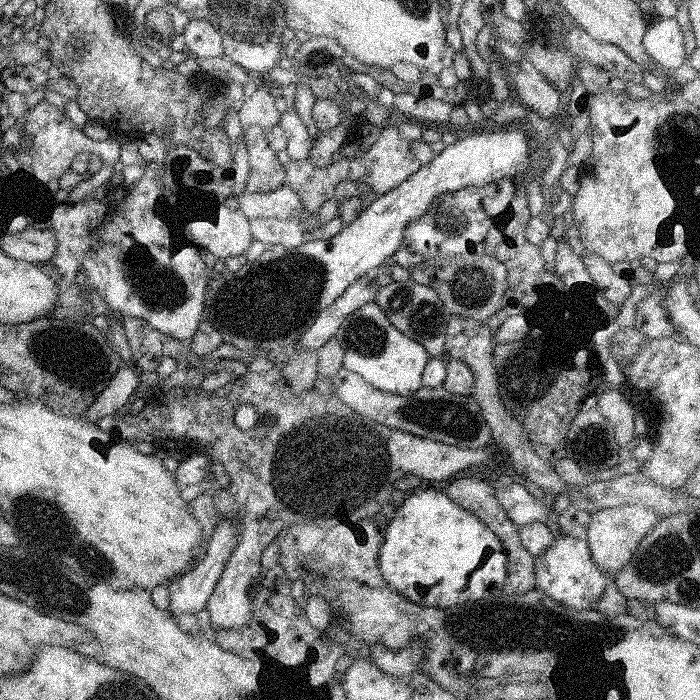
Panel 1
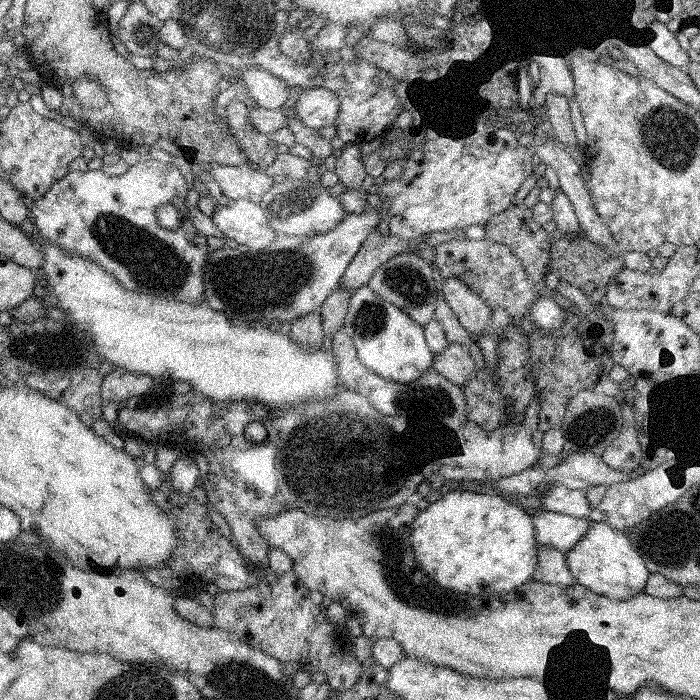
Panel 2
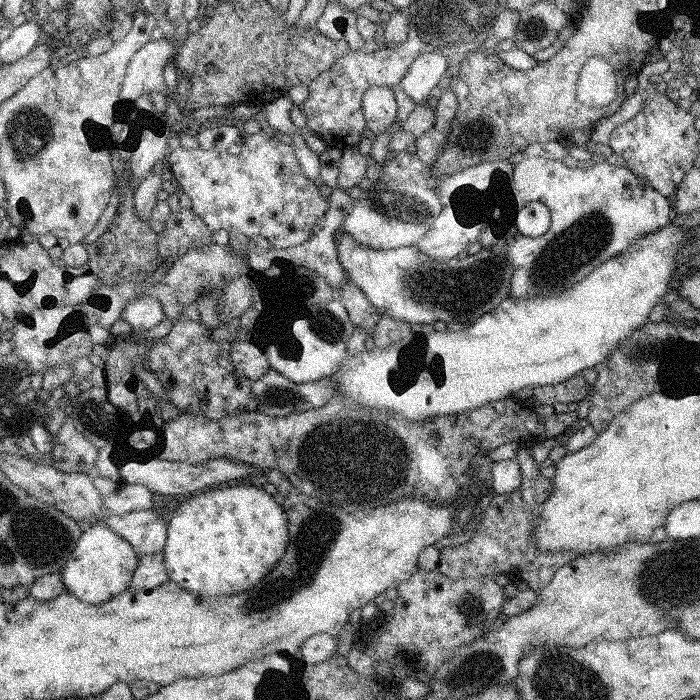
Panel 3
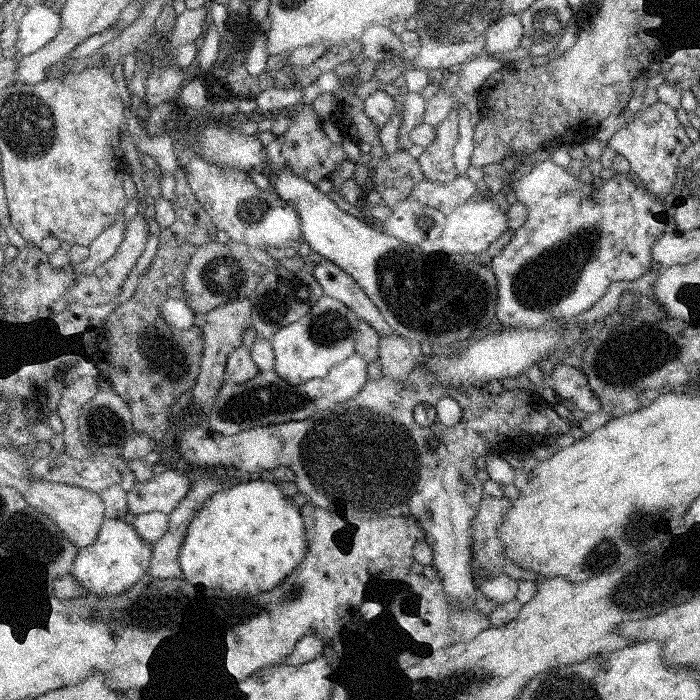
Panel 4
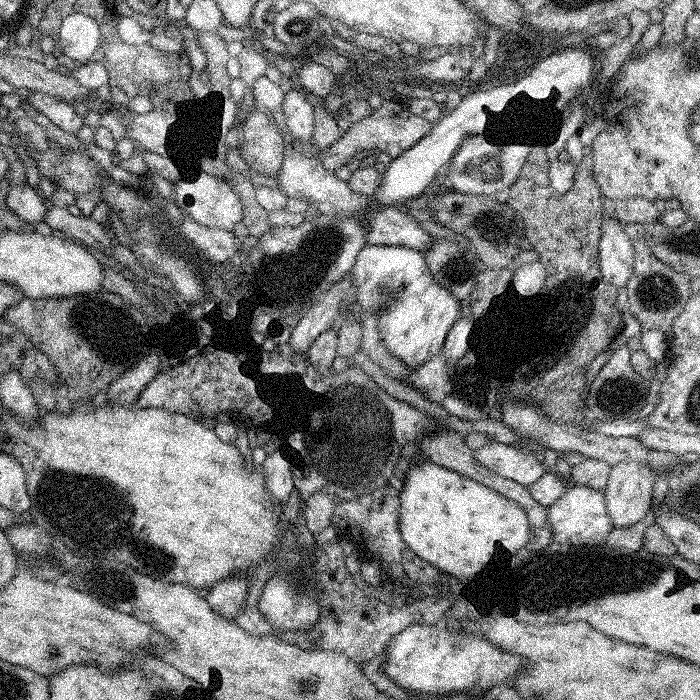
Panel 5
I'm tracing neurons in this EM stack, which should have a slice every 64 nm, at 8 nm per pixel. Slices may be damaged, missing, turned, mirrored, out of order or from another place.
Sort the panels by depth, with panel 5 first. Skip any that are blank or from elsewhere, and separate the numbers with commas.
5, 1, 4, 2, 3

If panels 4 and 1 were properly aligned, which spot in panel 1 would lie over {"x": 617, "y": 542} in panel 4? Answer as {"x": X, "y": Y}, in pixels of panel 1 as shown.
{"x": 73, "y": 541}

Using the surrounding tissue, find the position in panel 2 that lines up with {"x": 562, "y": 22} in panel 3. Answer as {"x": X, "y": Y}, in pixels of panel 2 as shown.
{"x": 120, "y": 29}

